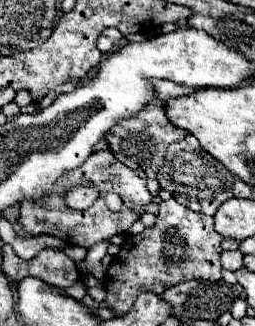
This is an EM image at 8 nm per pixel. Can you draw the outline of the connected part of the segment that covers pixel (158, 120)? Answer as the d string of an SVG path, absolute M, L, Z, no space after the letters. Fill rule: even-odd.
M153 81L155 85L155 101L151 101L151 105L147 105L141 113L137 113L135 117L131 119L125 119L125 121L119 121L119 125L115 125L111 129L111 133L105 137L107 141L107 149L111 153L115 153L115 157L119 161L123 161L127 167L133 165L133 169L141 167L147 171L147 185L149 185L149 191L153 195L159 193L159 183L155 179L155 173L159 171L159 167L163 165L163 155L165 155L165 149L169 143L173 141L179 141L187 135L185 129L179 129L175 125L171 125L171 121L167 119L167 113L165 113L165 101L167 99L173 99L173 97L181 97L181 95L189 95L189 93L195 93L193 89L187 89L185 85L175 85L171 81Z

